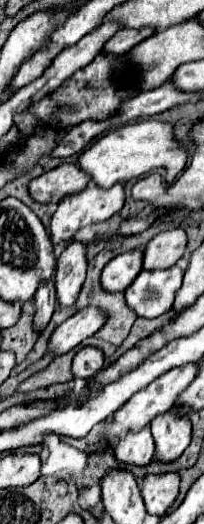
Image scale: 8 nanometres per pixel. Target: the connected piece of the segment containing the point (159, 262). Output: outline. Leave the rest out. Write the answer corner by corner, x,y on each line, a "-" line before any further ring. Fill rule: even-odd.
181,229
163,231
163,233
155,235
145,247
143,269
145,271
169,269
183,255
185,245
187,245
187,235

